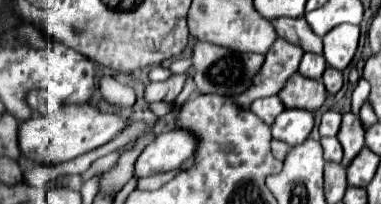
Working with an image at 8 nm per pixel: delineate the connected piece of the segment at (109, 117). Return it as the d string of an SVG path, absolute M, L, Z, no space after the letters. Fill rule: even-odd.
M90 103L62 105L58 111L54 111L54 115L34 113L30 119L20 123L18 143L22 155L30 159L36 159L40 163L62 163L112 141L126 127L126 123L126 117L118 113L104 113Z

